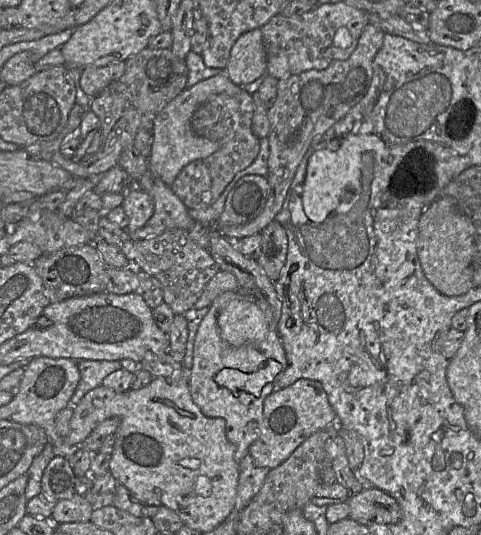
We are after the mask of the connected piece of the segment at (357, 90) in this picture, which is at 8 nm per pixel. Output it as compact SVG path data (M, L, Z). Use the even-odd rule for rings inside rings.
M367 24L358 39L356 49L346 60L333 61L323 70L309 70L278 81L276 101L268 109L270 155L266 179L269 194L262 211L250 222L219 228L230 240L260 233L282 209L296 170L312 141L344 117L367 94L373 77L372 63L383 45L385 32Z

